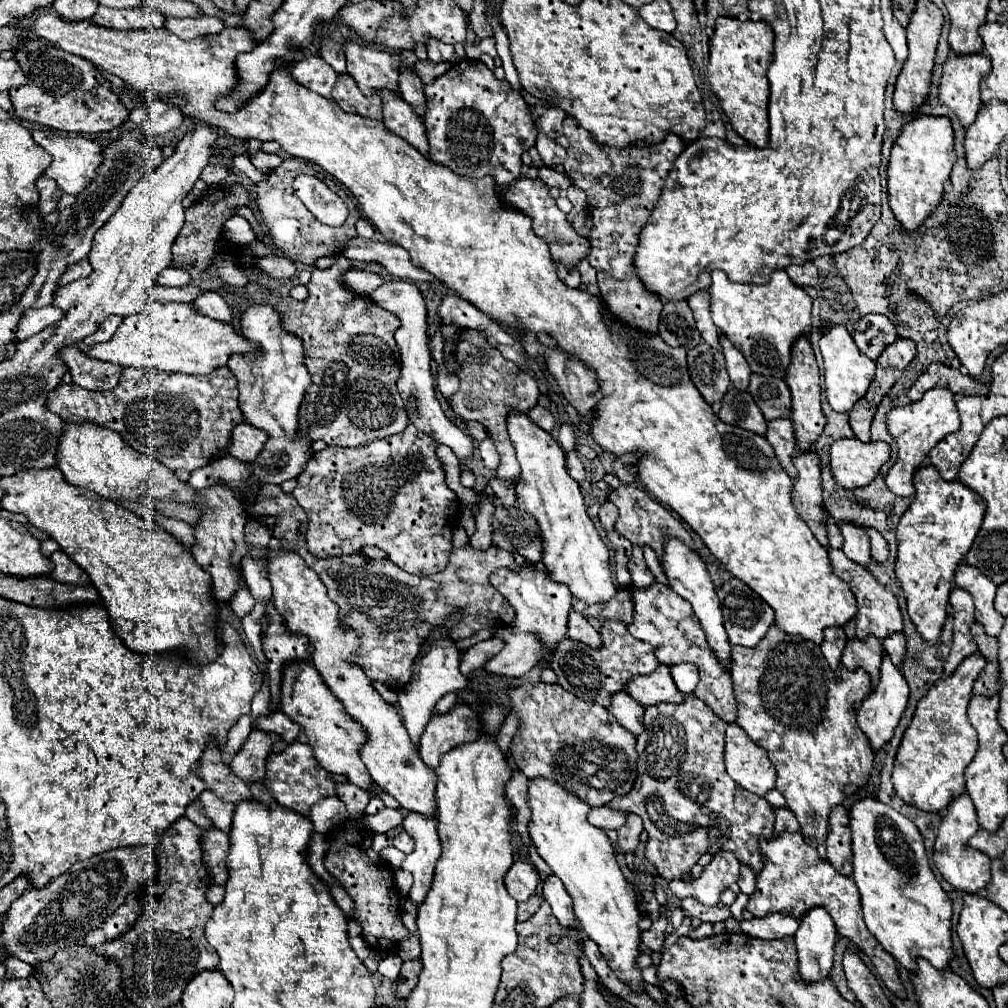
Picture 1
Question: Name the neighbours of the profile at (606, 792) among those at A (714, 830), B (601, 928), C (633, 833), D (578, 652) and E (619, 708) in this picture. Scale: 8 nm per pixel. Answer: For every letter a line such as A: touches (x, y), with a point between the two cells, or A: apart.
A: touches (636, 770)
B: touches (563, 788)
C: apart
D: touches (581, 698)
E: touches (620, 724)

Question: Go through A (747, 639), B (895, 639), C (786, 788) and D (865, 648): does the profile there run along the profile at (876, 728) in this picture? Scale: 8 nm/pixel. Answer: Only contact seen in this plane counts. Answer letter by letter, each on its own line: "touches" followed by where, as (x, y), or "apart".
A: apart
B: touches (891, 659)
C: touches (858, 724)
D: touches (879, 669)

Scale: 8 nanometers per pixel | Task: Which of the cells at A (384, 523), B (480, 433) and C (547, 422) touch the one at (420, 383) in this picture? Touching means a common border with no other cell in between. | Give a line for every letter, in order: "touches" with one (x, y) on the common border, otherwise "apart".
A: touches (424, 432)
B: touches (469, 435)
C: apart

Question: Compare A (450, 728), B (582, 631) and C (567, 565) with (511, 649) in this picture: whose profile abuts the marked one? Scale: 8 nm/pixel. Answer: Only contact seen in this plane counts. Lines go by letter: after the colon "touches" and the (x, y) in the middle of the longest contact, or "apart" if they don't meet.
A: apart
B: apart
C: apart

